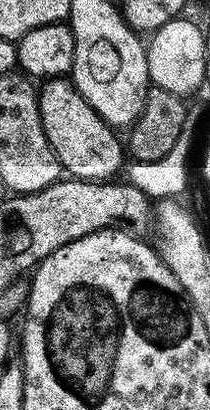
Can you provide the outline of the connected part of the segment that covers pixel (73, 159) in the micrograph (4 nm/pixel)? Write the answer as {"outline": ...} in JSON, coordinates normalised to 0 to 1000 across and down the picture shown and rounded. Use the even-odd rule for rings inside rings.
{"outline":[[[290,188],[195,200],[181,239],[210,337],[248,356],[262,395],[286,395],[338,434],[490,446],[548,439],[567,417],[576,424],[600,398],[576,332],[552,332],[567,327],[395,241],[338,198]]]}

